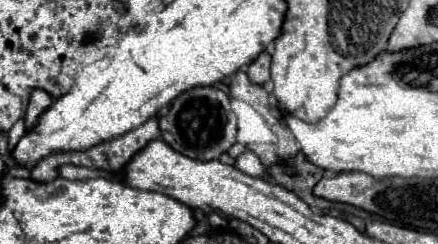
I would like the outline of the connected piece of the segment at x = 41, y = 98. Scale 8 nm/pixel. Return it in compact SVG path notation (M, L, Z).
M34 89L32 95L30 95L30 103L28 103L28 109L26 109L26 129L32 129L38 121L38 115L48 109L48 105L52 103L52 95L46 95L46 91L42 89Z

